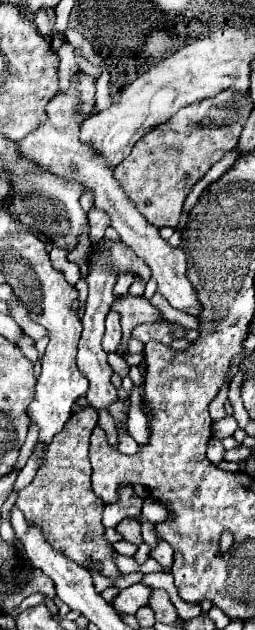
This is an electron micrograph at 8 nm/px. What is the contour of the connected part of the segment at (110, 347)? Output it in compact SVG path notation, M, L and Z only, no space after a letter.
M110 311L106 319L106 335L102 339L102 349L106 353L116 353L118 345L122 339L122 329L120 329L120 315L116 311Z

